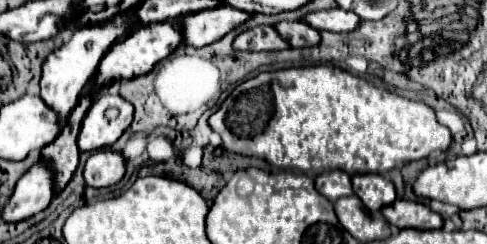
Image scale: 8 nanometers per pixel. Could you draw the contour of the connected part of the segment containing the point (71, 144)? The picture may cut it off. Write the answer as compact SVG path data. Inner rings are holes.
M92 92L86 96L80 96L76 108L68 116L68 124L62 126L60 136L42 150L42 160L52 164L54 172L56 172L56 192L60 192L68 184L68 180L72 178L72 174L78 166L80 150L78 150L76 138L78 138L80 124L84 120L90 104L92 104Z

